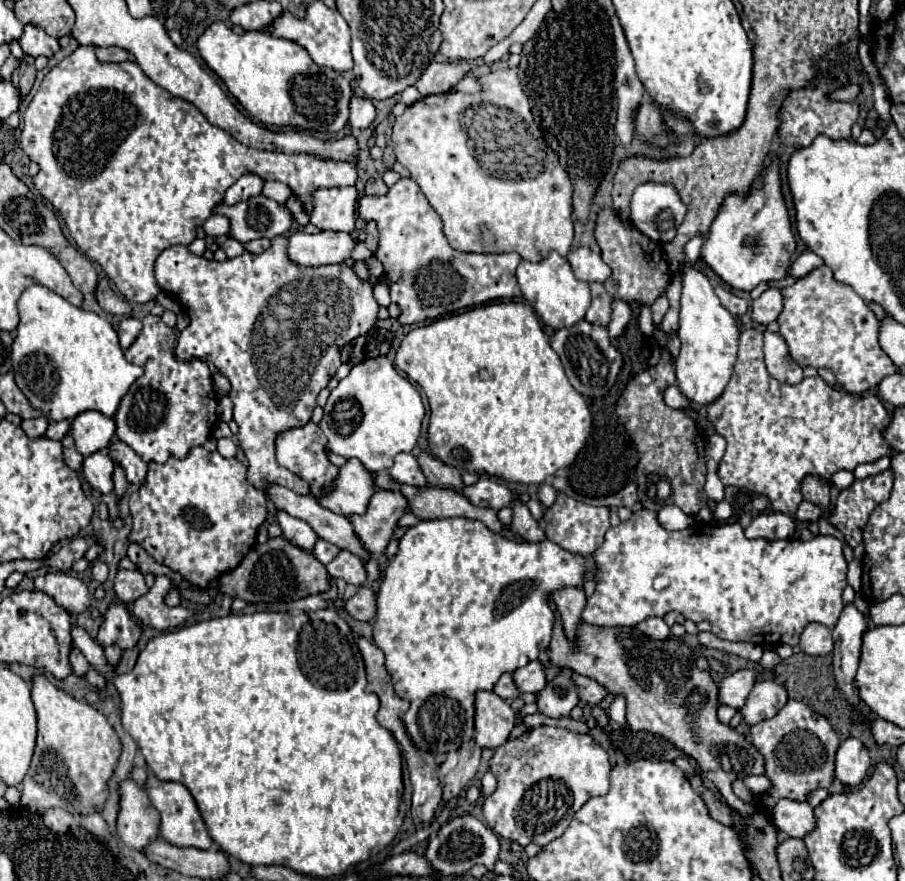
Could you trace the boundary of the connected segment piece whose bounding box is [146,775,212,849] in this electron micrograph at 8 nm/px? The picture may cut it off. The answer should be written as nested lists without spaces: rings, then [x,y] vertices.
[[[148,775],[146,793],[148,793],[152,805],[160,811],[160,817],[162,817],[160,835],[164,841],[178,845],[178,847],[196,847],[196,849],[210,849],[212,847],[212,837],[206,829],[206,823],[202,821],[202,815],[196,807],[196,801],[182,783],[174,783],[174,781],[166,783],[166,781],[156,779],[154,775]]]

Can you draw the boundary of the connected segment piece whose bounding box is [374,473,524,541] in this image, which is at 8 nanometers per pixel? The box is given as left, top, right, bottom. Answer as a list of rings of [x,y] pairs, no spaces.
[[[374,473],[374,483],[376,487],[388,490],[398,491],[406,497],[408,501],[408,509],[422,521],[428,521],[428,519],[442,519],[442,517],[466,517],[466,519],[478,519],[482,521],[484,525],[488,525],[488,529],[492,529],[492,533],[500,533],[502,537],[508,537],[512,541],[524,541],[520,535],[516,535],[510,527],[504,527],[496,515],[494,509],[482,509],[482,507],[476,507],[472,505],[462,493],[456,493],[452,489],[440,489],[440,487],[414,487],[414,485],[400,485],[396,483],[390,475],[380,475]]]

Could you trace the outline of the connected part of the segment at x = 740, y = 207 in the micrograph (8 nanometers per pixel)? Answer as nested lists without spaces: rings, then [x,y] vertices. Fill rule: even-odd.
[[[778,157],[766,167],[762,185],[752,185],[748,193],[728,193],[722,201],[716,219],[710,225],[702,247],[702,259],[720,275],[730,287],[752,291],[762,281],[778,281],[788,275],[792,253],[796,251],[796,237],[788,219],[788,209],[782,195],[780,161]]]

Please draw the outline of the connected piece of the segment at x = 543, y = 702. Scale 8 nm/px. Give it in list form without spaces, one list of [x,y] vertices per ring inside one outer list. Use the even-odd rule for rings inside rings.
[[[562,669],[548,685],[536,693],[536,707],[548,717],[568,717],[578,705],[578,689],[568,669]]]

